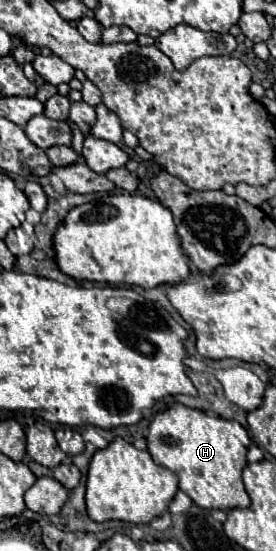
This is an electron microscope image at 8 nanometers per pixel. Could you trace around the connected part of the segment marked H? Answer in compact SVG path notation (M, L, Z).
M173 403L155 413L146 441L154 463L174 471L180 479L180 491L184 491L198 507L226 511L250 505L250 497L242 485L250 437L238 421L210 417L200 409Z

